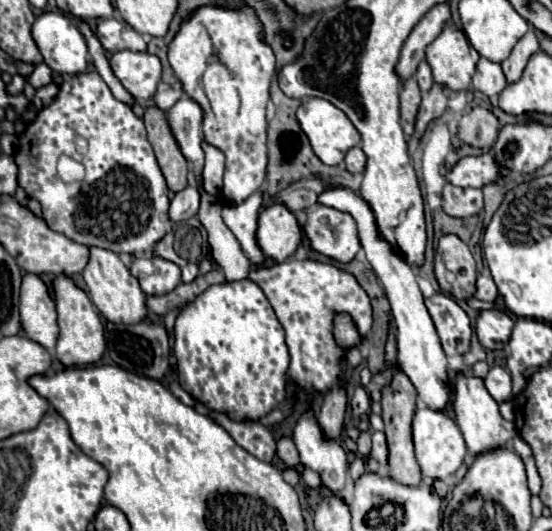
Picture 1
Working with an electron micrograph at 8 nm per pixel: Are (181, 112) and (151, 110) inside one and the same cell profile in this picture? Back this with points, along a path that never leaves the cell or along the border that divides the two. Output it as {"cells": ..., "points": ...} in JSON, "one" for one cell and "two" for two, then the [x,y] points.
{"cells":"two","points":[[166,111],[172,133],[180,146],[180,151],[182,151],[189,163],[191,177]]}

